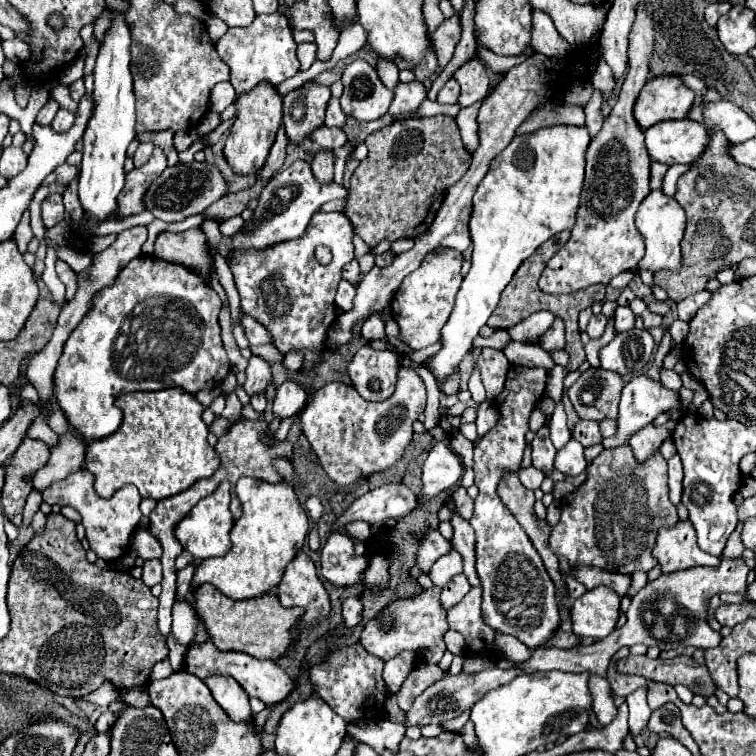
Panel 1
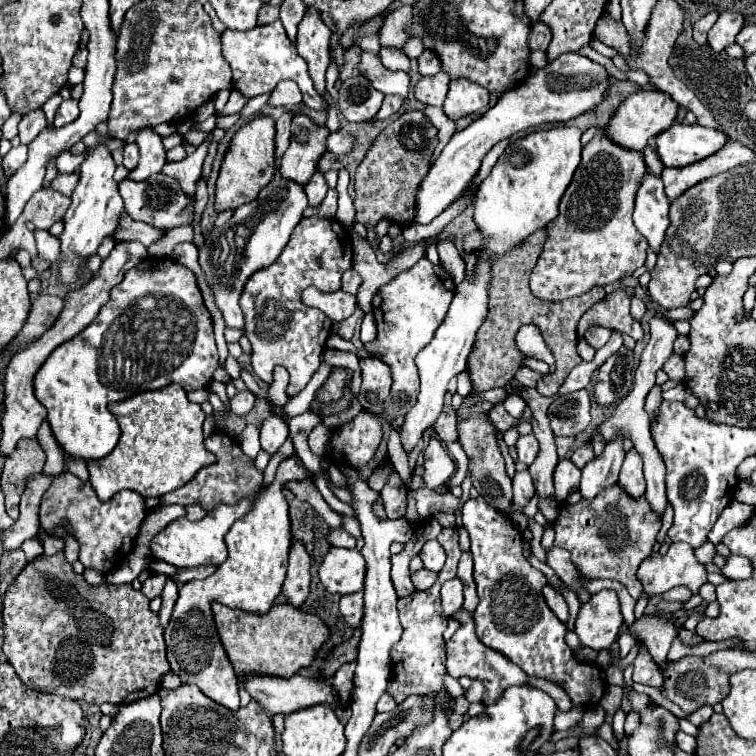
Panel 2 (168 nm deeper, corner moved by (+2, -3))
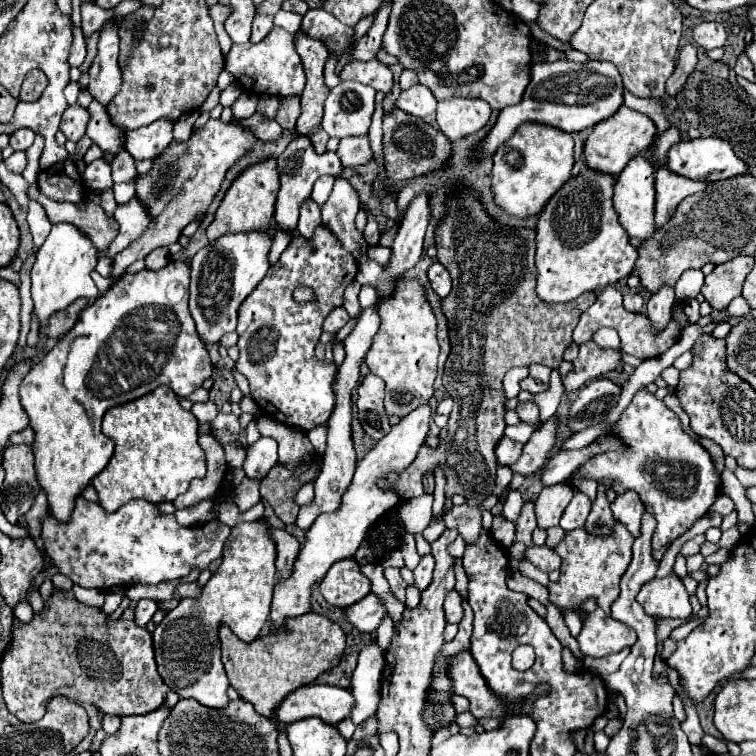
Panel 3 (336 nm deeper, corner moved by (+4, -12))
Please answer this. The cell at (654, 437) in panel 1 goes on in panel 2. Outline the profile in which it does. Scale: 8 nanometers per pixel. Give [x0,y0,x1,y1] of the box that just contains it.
[620,449,646,495]

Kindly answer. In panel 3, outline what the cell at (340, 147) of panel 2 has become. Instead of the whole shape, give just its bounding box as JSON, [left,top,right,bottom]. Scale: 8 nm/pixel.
[336,136,374,168]

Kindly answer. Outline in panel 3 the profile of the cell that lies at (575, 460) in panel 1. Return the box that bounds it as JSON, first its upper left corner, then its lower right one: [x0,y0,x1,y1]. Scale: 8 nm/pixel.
[534,484,574,530]

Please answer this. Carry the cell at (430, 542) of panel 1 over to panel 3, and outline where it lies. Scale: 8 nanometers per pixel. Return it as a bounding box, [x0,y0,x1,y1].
[414,554,434,590]

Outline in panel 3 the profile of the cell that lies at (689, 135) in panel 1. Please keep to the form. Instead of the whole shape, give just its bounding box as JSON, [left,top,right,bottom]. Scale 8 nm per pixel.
[668,138,748,182]

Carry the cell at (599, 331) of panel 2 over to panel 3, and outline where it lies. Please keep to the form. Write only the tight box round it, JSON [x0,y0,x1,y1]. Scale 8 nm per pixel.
[562,340,622,392]

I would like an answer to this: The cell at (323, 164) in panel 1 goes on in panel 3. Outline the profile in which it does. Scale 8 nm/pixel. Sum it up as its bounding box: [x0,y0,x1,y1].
[298,200,322,240]

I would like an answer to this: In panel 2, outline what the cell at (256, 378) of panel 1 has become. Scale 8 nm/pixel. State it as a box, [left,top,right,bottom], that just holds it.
[232,389,256,415]

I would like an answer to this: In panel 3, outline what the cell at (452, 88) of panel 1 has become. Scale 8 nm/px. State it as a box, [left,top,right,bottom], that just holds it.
[396,84,436,118]

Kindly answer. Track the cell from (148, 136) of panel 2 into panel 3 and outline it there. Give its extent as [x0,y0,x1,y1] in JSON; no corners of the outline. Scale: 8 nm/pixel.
[124,118,174,160]

